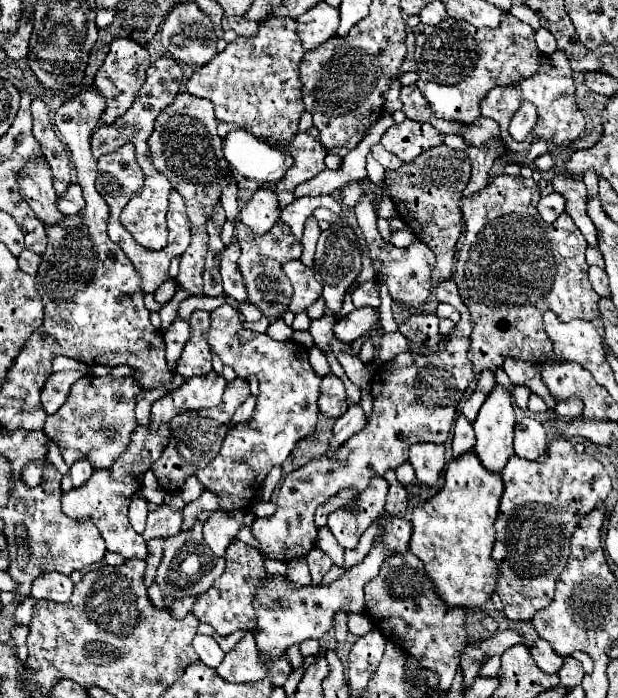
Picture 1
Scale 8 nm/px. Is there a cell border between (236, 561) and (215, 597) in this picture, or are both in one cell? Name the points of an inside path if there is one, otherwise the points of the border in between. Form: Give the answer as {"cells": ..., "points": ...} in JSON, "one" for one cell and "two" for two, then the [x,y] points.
{"cells":"one","points":[[229,596],[219,603],[214,598]]}

